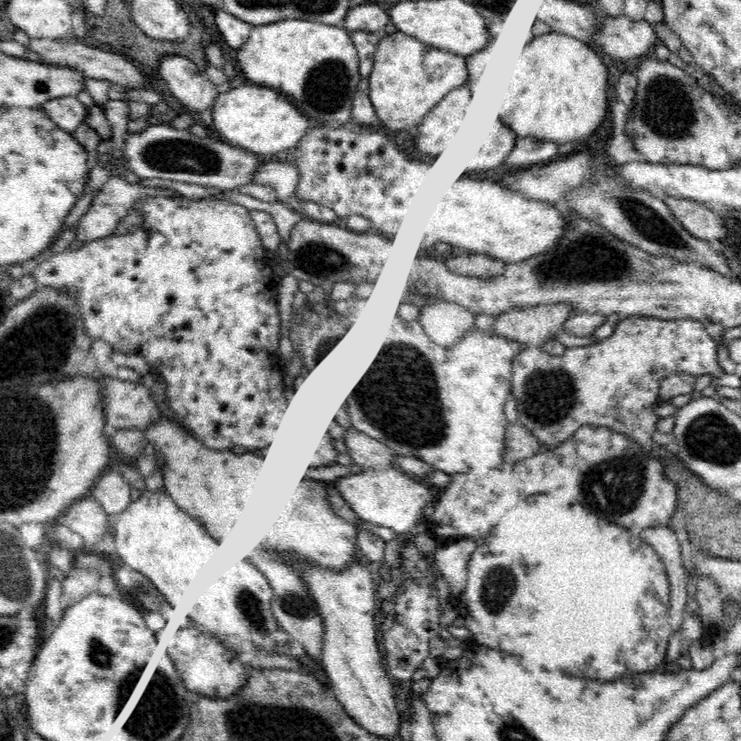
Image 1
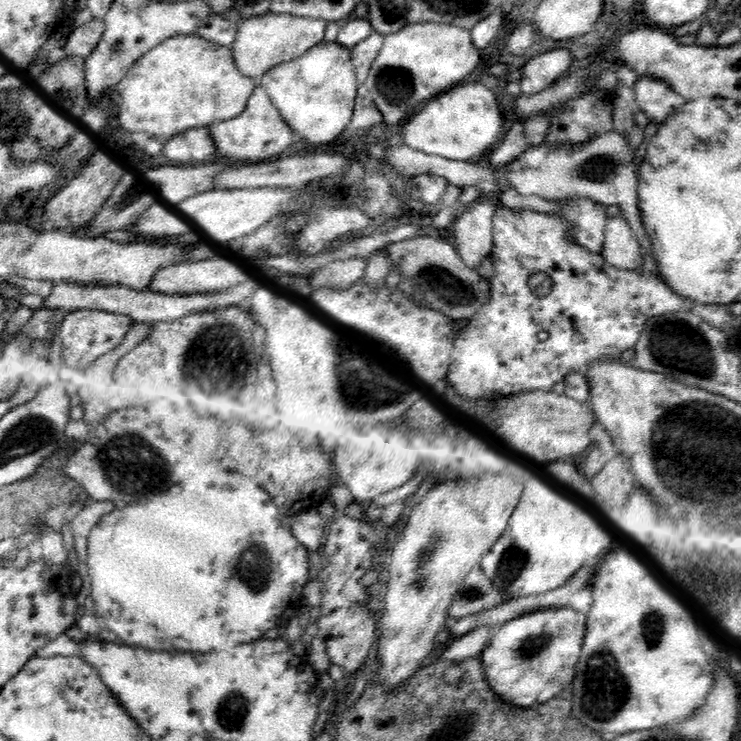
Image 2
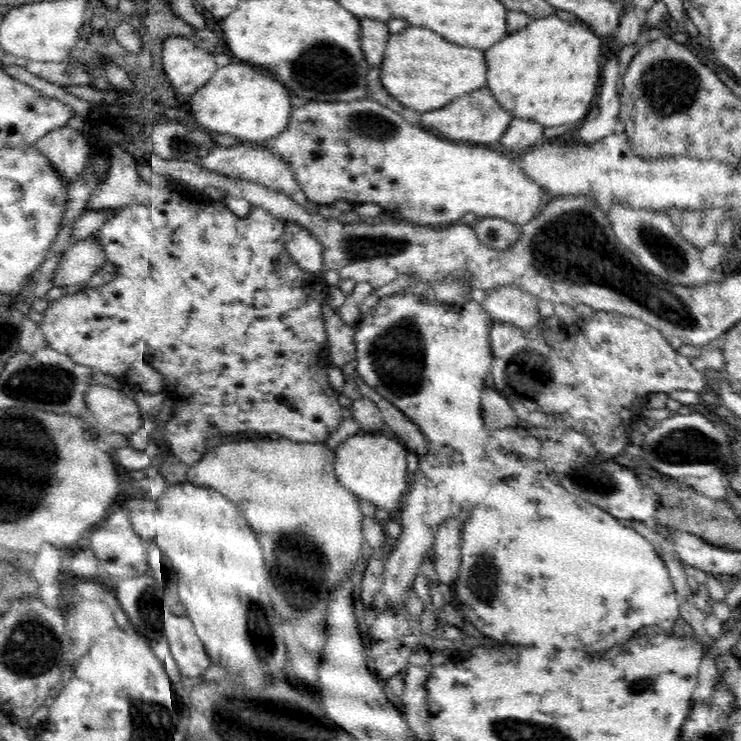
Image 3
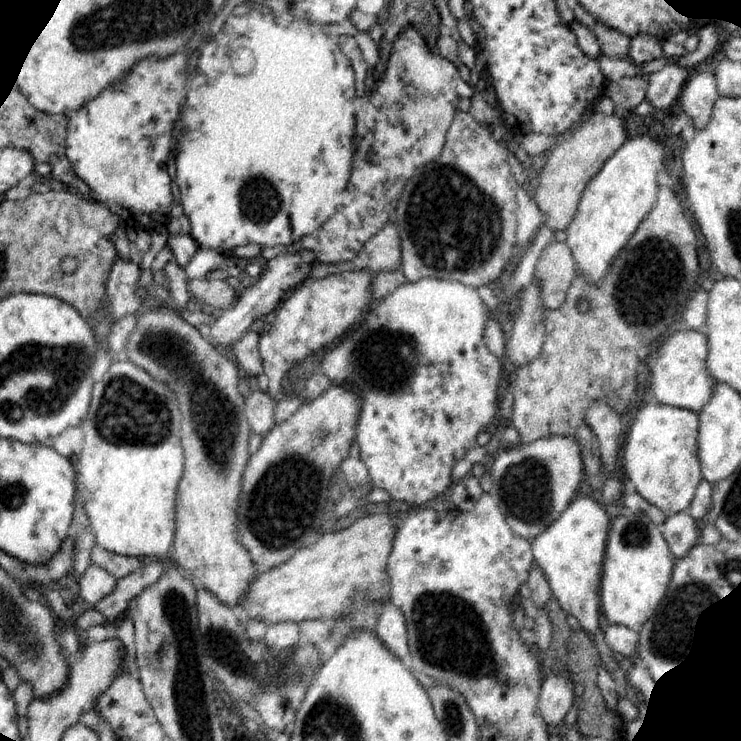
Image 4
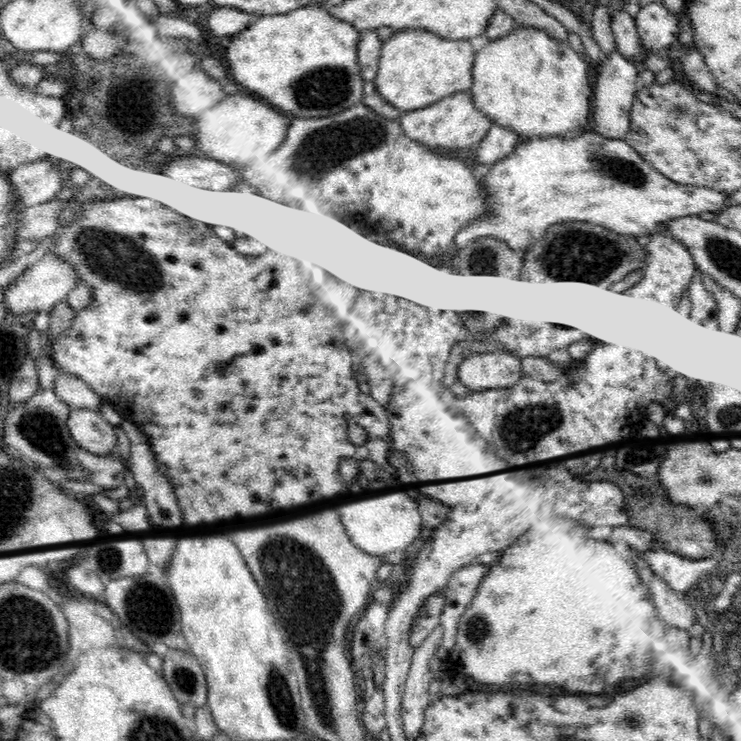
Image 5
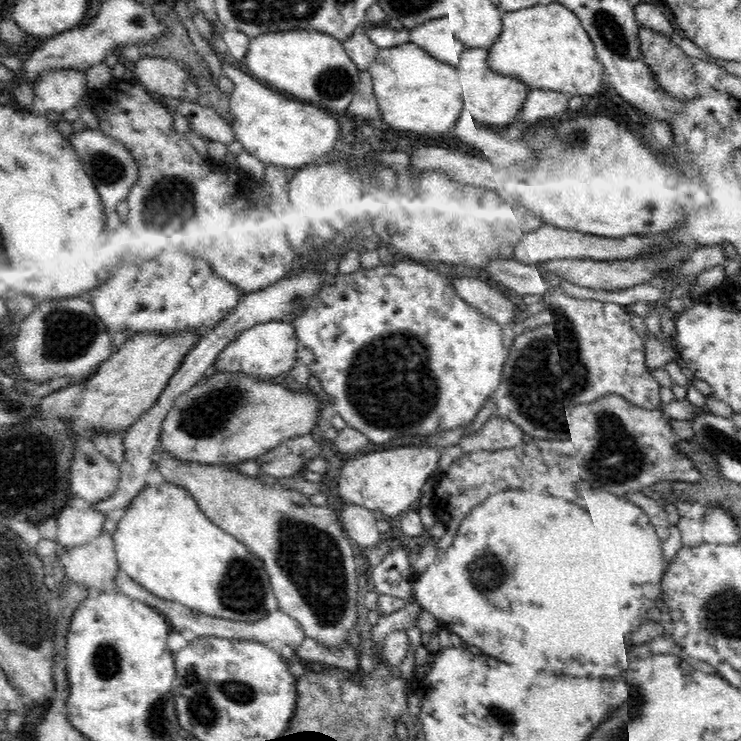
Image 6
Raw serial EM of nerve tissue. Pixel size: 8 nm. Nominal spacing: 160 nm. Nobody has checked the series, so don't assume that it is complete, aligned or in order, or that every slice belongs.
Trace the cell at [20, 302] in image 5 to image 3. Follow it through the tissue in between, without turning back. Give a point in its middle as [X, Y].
[79, 263]

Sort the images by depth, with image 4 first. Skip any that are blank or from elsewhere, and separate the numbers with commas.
4, 6, 2, 1, 3, 5

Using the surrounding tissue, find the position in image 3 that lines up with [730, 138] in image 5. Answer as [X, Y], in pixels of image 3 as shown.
[720, 118]

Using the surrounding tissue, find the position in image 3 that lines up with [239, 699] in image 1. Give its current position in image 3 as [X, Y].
[226, 692]

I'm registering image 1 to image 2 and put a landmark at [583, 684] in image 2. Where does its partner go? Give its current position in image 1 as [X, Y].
[169, 694]

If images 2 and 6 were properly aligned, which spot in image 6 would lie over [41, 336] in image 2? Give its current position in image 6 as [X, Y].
[703, 321]

